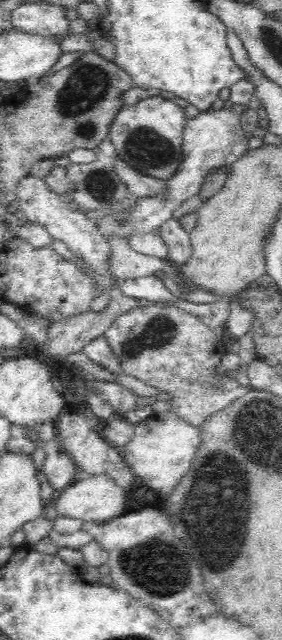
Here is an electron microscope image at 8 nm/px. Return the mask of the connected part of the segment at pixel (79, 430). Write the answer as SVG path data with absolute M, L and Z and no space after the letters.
M71 414L71 416L63 416L57 422L57 431L55 438L59 441L60 449L67 453L77 468L89 476L107 474L111 480L117 483L117 486L123 487L125 490L131 489L131 483L135 479L133 471L123 461L120 448L112 447L110 443L97 434L95 430L91 430L87 426L87 420L81 414Z

